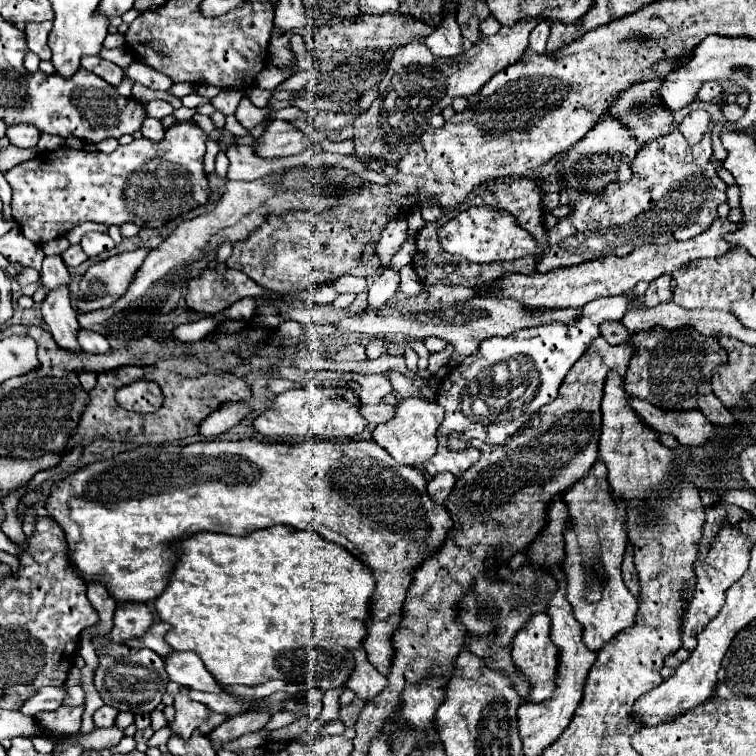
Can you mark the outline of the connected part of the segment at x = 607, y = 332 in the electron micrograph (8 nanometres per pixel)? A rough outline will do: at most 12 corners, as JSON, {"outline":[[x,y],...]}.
{"outline":[[602,322],[600,336],[608,344],[628,340],[618,322]]}

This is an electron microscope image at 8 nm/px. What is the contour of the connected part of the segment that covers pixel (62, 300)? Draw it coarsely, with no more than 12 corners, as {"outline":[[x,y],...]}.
{"outline":[[68,286],[48,290],[42,310],[54,340],[80,350]]}

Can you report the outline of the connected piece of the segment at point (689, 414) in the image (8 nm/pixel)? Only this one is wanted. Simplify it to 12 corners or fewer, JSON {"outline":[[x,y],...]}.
{"outline":[[632,398],[652,430],[684,446],[706,444],[716,428],[698,410],[670,412]]}

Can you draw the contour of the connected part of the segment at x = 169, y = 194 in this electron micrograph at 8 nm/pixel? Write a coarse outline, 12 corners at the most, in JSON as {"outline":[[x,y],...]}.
{"outline":[[190,122],[112,154],[6,172],[38,246],[82,222],[164,224],[208,202]]}

